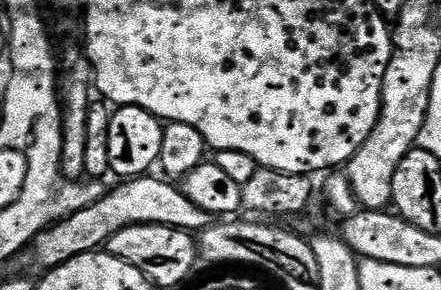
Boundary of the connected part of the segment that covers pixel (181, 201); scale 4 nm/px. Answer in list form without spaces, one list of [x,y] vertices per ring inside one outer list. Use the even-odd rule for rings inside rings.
[[[145,174],[117,183],[113,192],[101,195],[93,204],[77,212],[71,212],[62,220],[37,234],[30,245],[32,260],[43,270],[51,270],[78,258],[87,252],[103,249],[111,236],[118,230],[135,224],[161,224],[180,228],[184,232],[199,234],[214,223],[213,217],[202,206],[196,206],[186,198],[183,187],[176,188],[171,179],[156,174]],[[160,179],[160,180],[159,180]]]

